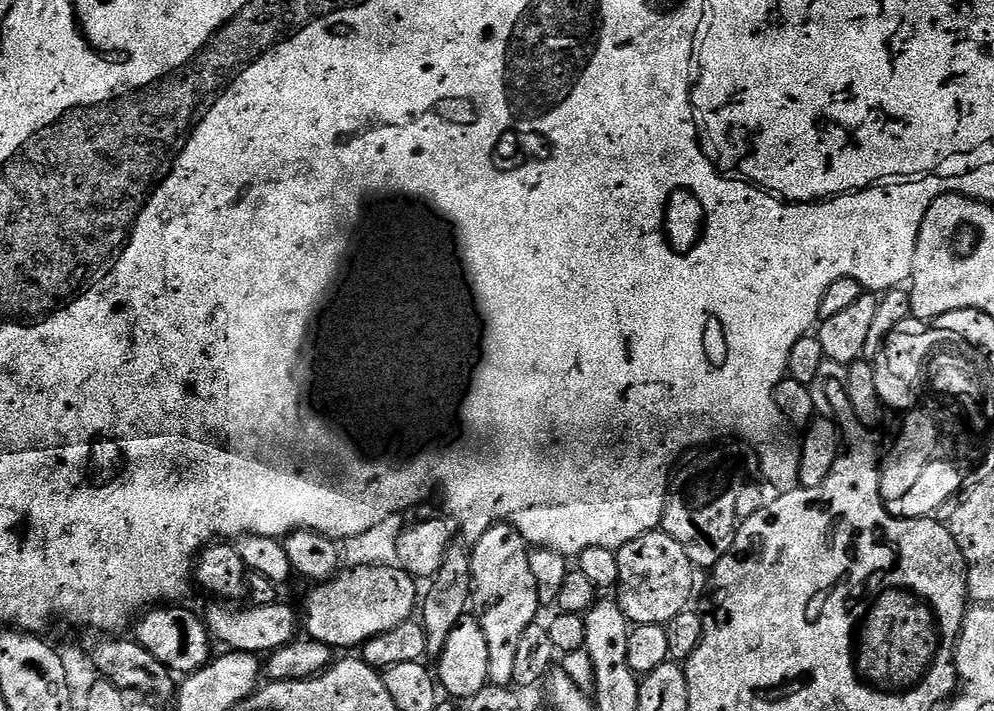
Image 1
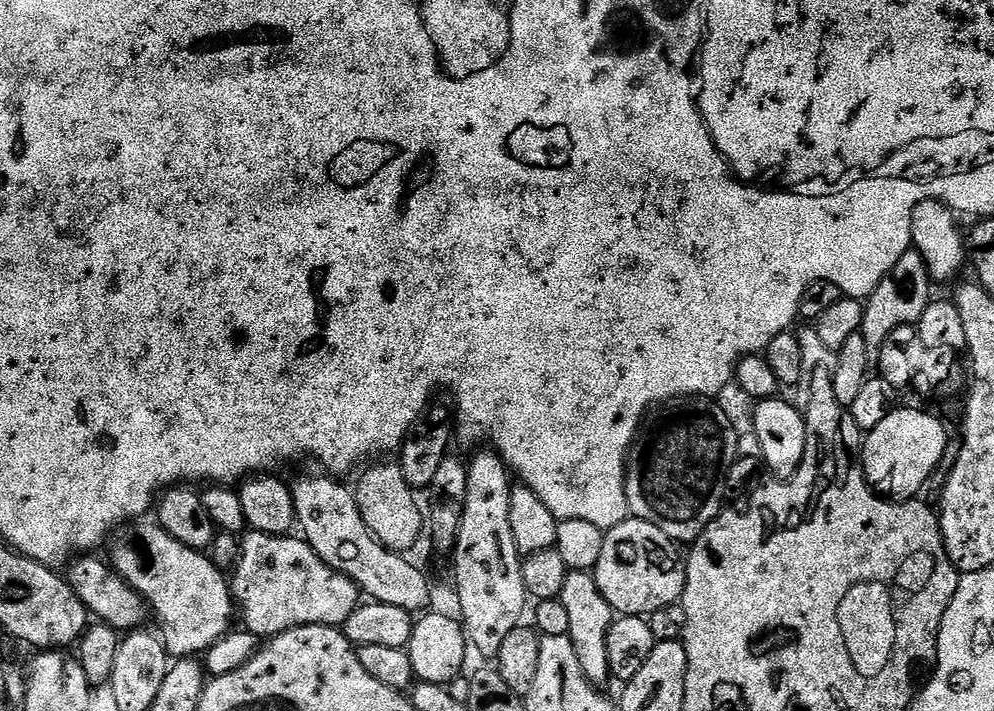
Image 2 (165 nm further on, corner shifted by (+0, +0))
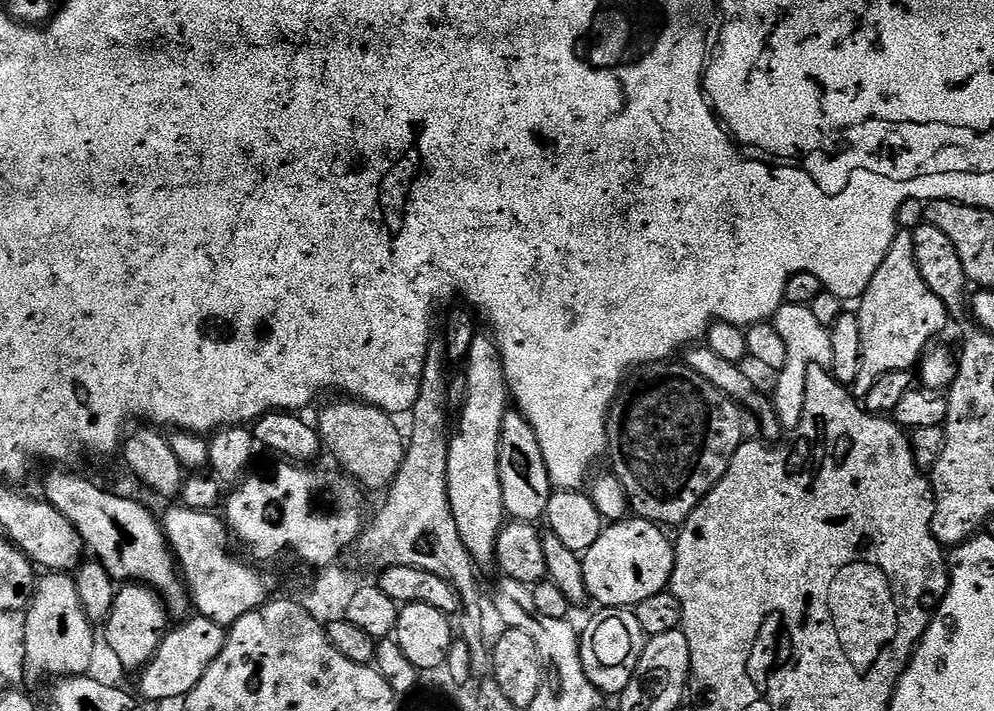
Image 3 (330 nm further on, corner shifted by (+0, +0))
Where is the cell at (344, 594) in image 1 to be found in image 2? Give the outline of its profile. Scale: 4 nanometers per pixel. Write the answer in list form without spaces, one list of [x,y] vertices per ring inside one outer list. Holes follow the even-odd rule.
[[[249,531],[240,541],[240,561],[236,564],[236,573],[231,573],[232,598],[238,609],[238,616],[244,619],[243,627],[261,638],[271,638],[286,630],[294,630],[298,626],[314,626],[325,624],[331,628],[342,626],[350,614],[362,602],[362,593],[355,582],[338,574],[303,538],[295,535],[271,536],[261,532]]]

